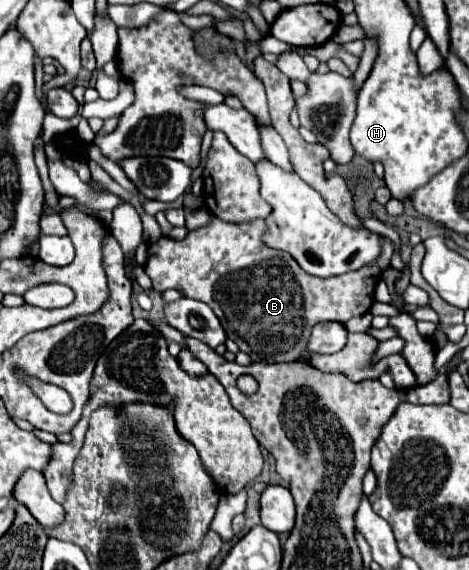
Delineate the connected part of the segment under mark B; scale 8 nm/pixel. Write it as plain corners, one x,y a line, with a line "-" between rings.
213,217
205,227
189,231
183,241
161,237
157,243
149,245
149,259
145,263
145,273
151,277
153,289
159,293
167,289
177,289
191,299
207,303
219,317
227,337
233,339
239,351
247,353
251,361
295,361
299,353
305,349
305,341
309,339
309,333
315,323
321,321
343,323
371,309
375,283
390,265
393,247
391,241
383,236
381,255
375,263
359,271
349,271
345,275
321,279
305,273
297,265
297,261
289,257
289,253
261,245
263,231
265,231
263,219
255,219
249,223
227,223

